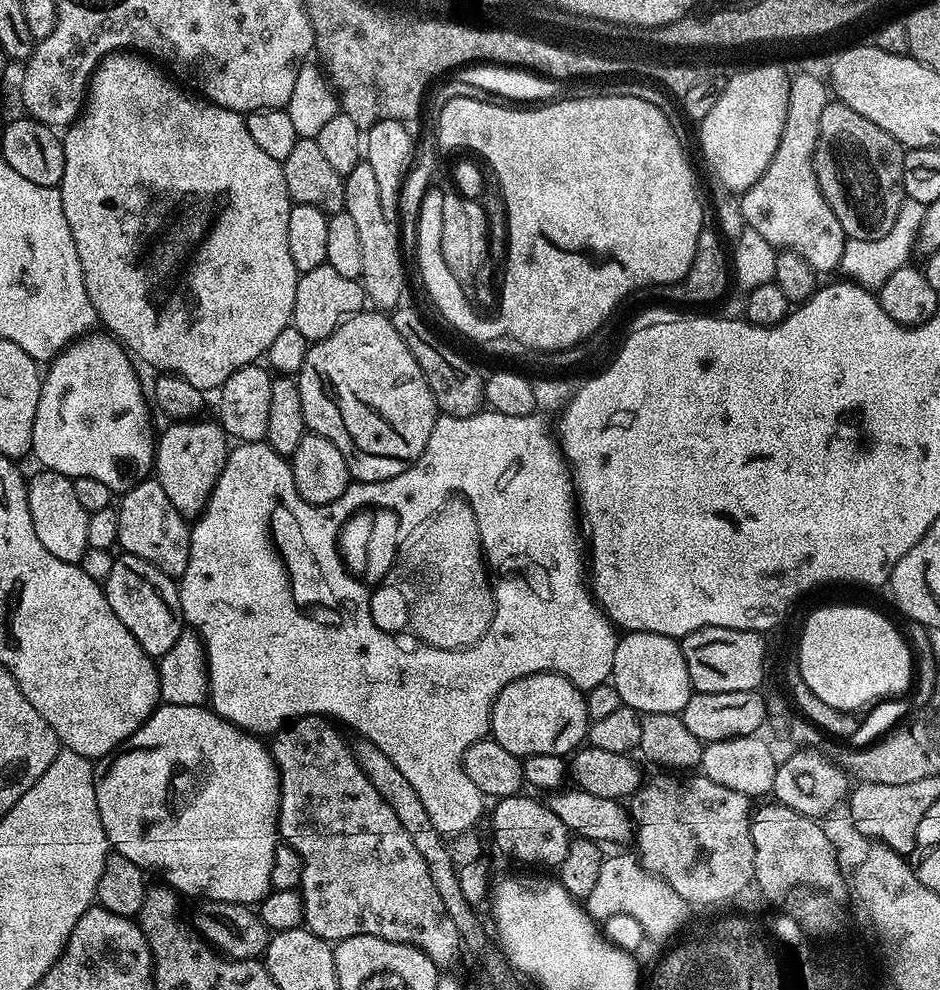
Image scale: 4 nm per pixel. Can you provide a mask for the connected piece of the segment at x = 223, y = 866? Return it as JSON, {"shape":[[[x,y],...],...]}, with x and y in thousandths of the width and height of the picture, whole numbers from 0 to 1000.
{"shape":[[[171,710],[153,727],[148,737],[128,753],[119,761],[111,777],[101,781],[102,805],[104,806],[104,822],[109,826],[109,838],[113,838],[119,861],[130,863],[130,867],[138,867],[143,875],[147,875],[154,883],[167,881],[173,892],[193,906],[217,905],[218,910],[235,909],[250,913],[276,914],[277,910],[290,900],[287,891],[287,875],[291,875],[291,859],[296,852],[298,835],[296,834],[296,818],[298,817],[298,783],[289,766],[286,753],[281,752],[276,742],[259,739],[245,729],[240,729],[224,714],[207,711],[206,713],[185,713]]]}

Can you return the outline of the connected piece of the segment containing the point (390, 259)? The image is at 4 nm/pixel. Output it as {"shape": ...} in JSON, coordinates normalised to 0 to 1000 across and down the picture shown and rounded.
{"shape":[[[389,164],[377,168],[372,176],[366,179],[366,214],[372,216],[372,221],[379,226],[381,240],[385,243],[385,277],[382,284],[387,288],[387,297],[393,304],[396,303],[401,312],[417,313],[427,306],[430,299],[430,263],[426,260],[426,242],[421,239],[421,226],[411,220],[406,212],[406,203],[402,193],[402,184],[398,171]]]}

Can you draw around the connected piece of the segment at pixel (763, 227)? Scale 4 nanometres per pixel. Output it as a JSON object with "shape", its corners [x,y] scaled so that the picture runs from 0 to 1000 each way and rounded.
{"shape":[[[855,73],[844,76],[841,82],[836,127],[828,152],[811,180],[786,199],[787,211],[793,227],[806,232],[821,251],[848,255],[869,276],[888,276],[896,265],[900,239],[870,188],[867,168],[874,111],[883,104],[881,86]]]}

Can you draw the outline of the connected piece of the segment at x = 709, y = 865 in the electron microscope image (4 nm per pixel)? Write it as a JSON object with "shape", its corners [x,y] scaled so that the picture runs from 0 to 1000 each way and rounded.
{"shape":[[[719,782],[702,783],[706,784],[682,791],[668,812],[674,835],[674,859],[681,873],[709,890],[734,915],[764,913],[783,906],[801,892],[804,884],[797,805],[760,791],[747,782],[736,782],[740,784],[734,786]]]}

